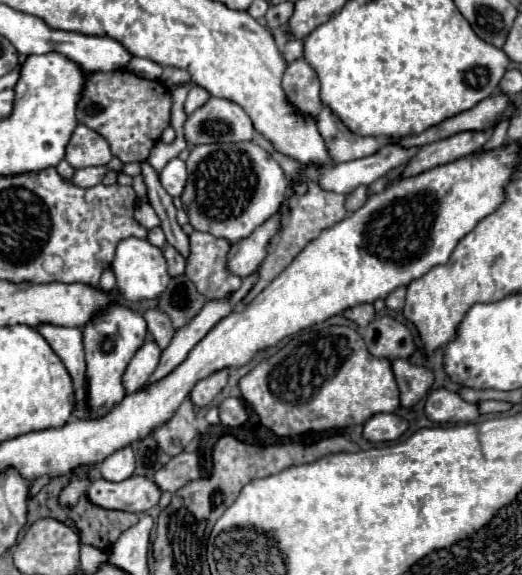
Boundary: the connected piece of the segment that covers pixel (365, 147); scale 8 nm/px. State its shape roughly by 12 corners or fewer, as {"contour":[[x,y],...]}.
{"contour":[[327,105],[317,115],[335,163],[373,155],[375,137],[351,133]]}

